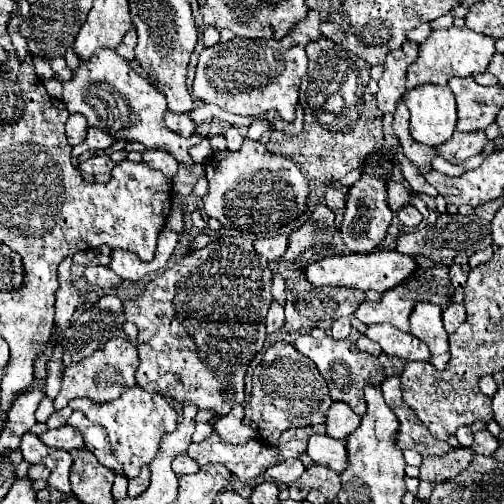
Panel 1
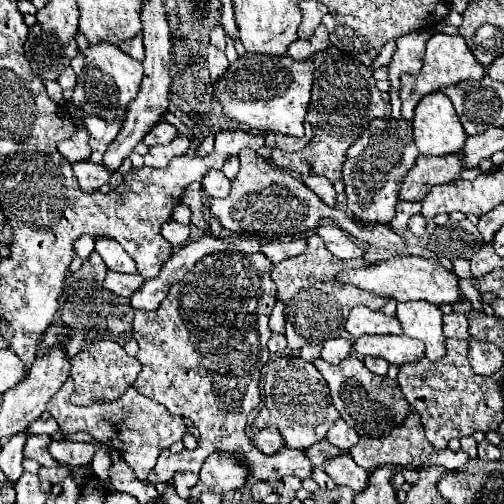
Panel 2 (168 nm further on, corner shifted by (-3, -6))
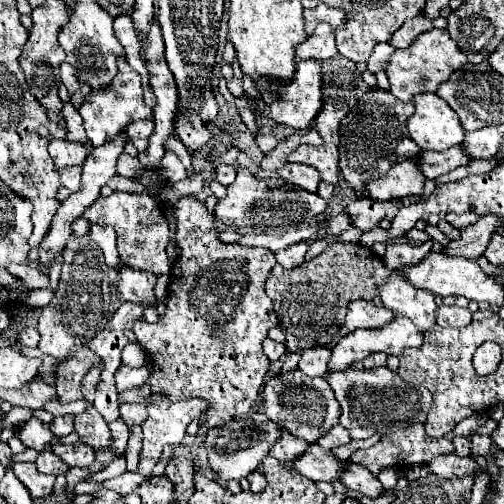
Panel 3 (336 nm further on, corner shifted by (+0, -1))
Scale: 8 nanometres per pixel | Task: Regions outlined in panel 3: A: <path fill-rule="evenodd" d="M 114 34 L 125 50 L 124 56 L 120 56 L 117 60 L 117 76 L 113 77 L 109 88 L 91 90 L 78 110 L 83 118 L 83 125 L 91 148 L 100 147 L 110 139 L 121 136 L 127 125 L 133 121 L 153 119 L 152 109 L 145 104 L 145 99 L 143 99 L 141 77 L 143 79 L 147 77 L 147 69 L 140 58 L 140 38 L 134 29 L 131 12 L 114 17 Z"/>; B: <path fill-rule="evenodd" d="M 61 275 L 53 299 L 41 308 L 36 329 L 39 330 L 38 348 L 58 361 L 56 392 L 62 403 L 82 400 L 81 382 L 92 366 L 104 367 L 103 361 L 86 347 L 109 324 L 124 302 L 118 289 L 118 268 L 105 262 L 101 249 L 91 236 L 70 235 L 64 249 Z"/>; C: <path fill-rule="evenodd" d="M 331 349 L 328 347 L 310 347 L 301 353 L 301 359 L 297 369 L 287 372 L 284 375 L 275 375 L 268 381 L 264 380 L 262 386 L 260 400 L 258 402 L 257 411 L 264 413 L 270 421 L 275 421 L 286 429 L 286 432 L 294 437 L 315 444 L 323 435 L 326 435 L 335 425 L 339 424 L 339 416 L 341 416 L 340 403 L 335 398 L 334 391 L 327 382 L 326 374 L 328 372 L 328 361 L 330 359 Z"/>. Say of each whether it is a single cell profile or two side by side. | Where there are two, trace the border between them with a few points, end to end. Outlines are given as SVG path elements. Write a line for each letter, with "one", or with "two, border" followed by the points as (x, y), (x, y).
A: two, border (125, 55), (128, 64), (141, 76)
B: two, border (85, 346), (74, 349), (59, 365)
C: two, border (297, 368), (308, 376), (325, 377)

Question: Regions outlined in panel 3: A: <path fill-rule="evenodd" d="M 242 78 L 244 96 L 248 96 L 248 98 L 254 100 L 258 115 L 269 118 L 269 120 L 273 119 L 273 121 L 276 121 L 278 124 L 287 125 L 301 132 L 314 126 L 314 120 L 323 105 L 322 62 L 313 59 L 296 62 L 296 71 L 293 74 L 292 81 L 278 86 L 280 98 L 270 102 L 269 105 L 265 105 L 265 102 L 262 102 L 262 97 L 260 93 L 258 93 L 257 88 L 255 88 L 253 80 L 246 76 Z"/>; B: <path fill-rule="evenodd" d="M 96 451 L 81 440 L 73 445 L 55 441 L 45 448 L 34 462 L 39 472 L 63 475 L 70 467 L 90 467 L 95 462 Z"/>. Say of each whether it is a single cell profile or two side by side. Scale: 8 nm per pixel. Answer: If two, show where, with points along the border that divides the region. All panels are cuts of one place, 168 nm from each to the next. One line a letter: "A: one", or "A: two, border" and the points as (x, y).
A: one
B: two, border (49, 447), (59, 457), (69, 467)

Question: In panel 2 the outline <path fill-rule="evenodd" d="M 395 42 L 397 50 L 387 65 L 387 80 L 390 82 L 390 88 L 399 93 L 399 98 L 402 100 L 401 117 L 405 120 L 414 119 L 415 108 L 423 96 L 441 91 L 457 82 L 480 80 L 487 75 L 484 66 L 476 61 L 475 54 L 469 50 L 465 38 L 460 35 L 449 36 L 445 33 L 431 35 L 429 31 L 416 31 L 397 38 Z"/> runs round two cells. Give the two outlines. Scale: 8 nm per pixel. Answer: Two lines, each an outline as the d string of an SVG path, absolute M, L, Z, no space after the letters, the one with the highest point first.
M416 31L397 38L397 50L391 57L388 69L390 88L399 93L400 78L402 75L417 74L422 68L425 58L426 42L431 38L429 31Z
M435 33L426 42L425 58L421 70L417 74L402 75L400 78L401 117L405 120L413 120L415 108L423 96L441 91L443 88L464 80L480 80L486 75L486 69L481 66L480 62L476 61L475 54L469 50L465 38L460 37L460 35L449 36L445 33Z

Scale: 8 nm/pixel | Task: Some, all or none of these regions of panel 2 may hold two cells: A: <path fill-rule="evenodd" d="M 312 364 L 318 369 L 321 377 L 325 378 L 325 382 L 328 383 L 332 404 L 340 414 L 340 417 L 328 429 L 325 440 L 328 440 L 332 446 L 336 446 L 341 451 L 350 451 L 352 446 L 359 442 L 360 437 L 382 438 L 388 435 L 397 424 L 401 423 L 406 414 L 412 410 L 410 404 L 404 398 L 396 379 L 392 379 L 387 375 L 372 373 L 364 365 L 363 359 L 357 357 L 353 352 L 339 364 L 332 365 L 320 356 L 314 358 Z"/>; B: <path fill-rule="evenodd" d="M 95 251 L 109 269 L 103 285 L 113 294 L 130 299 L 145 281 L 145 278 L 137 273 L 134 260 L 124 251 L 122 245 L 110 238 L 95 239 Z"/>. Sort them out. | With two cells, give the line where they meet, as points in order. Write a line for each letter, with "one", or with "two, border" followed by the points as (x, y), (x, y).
A: two, border (340, 417), (350, 426), (360, 436)
B: two, border (109, 271), (123, 273), (136, 273)

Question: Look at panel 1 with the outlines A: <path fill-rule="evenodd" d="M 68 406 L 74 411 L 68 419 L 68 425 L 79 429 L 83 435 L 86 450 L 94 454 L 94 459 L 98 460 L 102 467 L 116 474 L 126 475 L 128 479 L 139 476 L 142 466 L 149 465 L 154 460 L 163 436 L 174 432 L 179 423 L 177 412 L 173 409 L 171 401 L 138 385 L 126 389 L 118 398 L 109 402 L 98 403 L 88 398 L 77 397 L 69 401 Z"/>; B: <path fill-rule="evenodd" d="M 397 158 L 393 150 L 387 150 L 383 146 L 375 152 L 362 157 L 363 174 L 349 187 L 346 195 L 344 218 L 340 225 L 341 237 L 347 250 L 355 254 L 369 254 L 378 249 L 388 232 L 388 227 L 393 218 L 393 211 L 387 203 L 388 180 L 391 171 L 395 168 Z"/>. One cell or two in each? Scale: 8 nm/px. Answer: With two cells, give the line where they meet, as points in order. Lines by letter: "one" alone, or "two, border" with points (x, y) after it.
A: two, border (74, 411), (79, 410), (106, 431), (112, 453), (124, 474)
B: one

